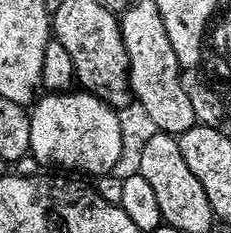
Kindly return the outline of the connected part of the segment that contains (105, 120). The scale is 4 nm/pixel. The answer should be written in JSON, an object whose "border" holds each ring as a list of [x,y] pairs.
{"border":[[[71,89],[65,93],[43,94],[29,108],[28,114],[30,154],[38,158],[39,164],[55,163],[58,167],[87,171],[90,177],[97,177],[111,174],[122,159],[119,112],[89,91]]]}

